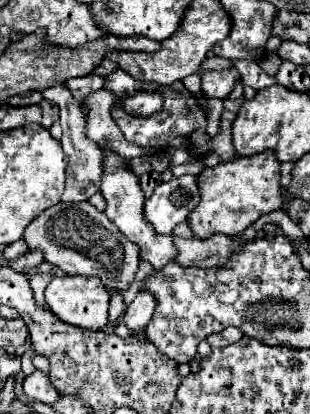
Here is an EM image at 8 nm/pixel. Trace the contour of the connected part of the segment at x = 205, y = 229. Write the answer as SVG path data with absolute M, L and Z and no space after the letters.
M272 151L256 153L250 157L236 157L234 161L226 161L216 167L206 167L198 175L198 187L200 203L188 215L190 229L198 239L208 239L216 233L236 237L260 215L282 207L280 163L276 155L272 155Z

